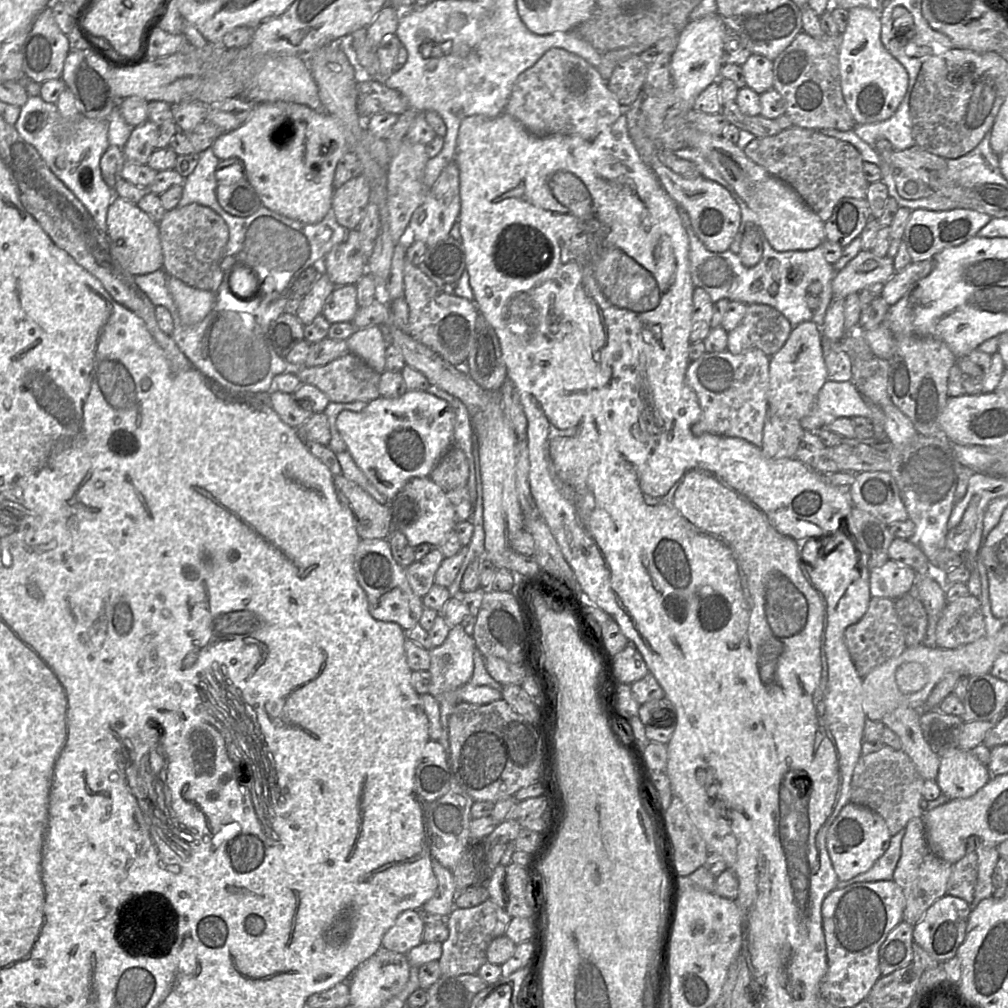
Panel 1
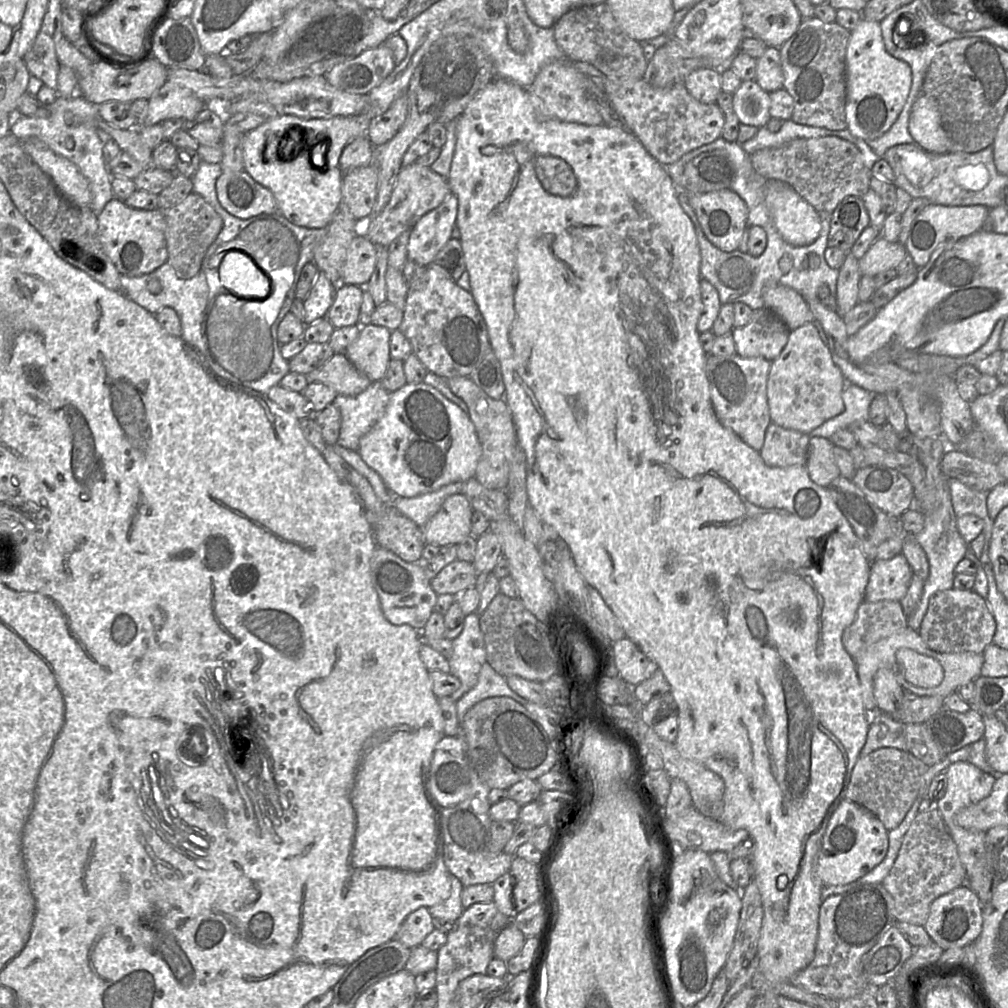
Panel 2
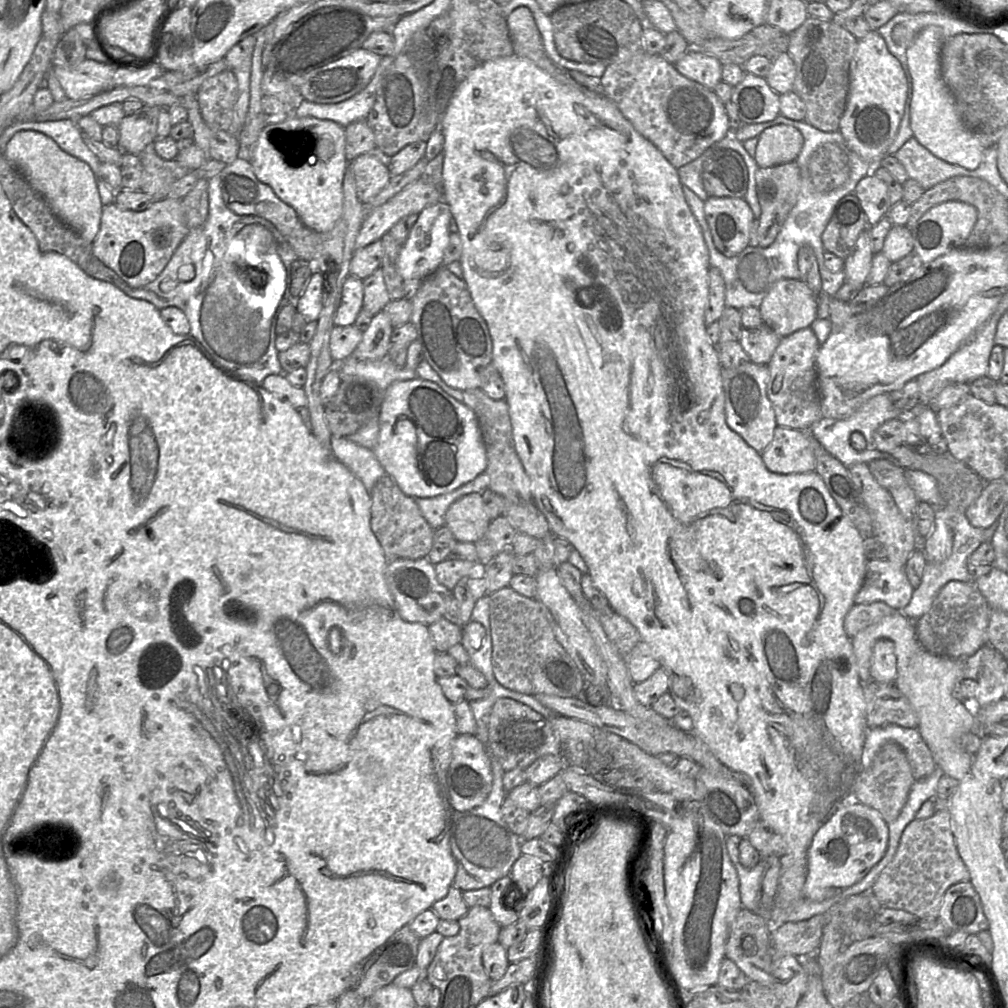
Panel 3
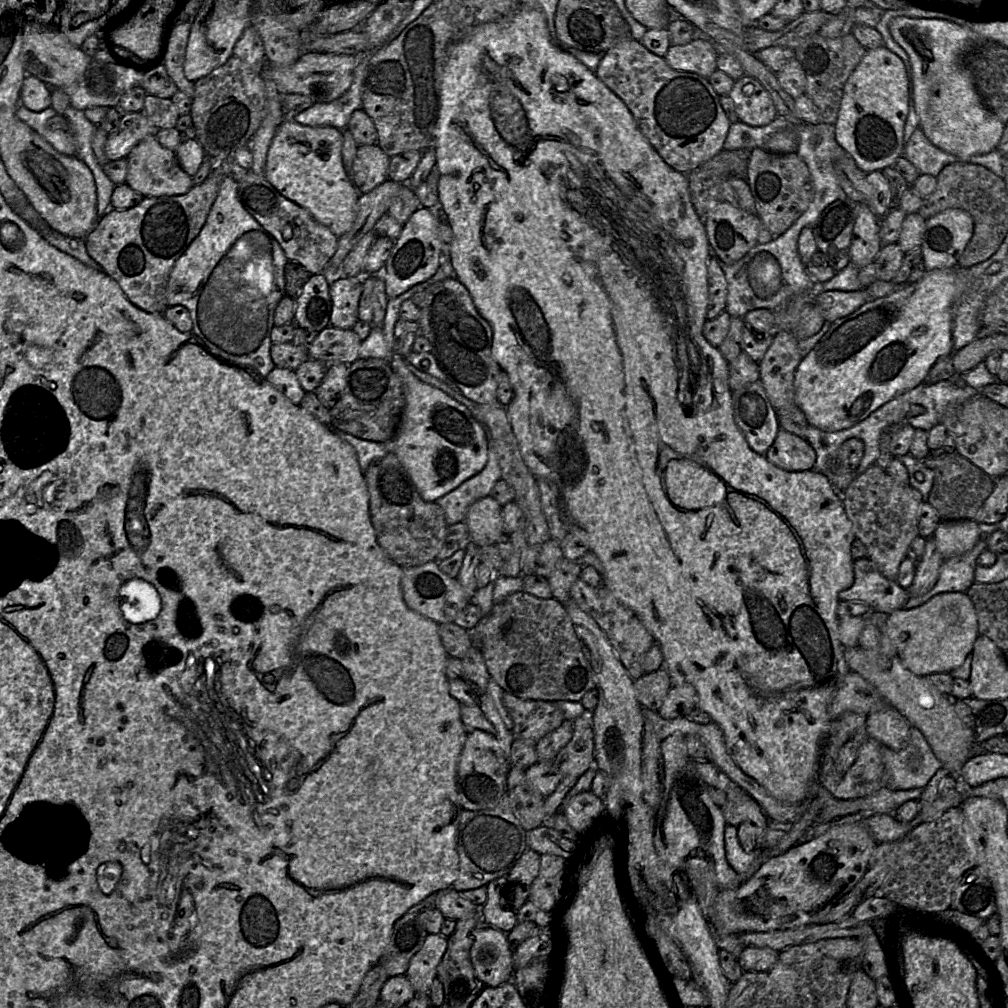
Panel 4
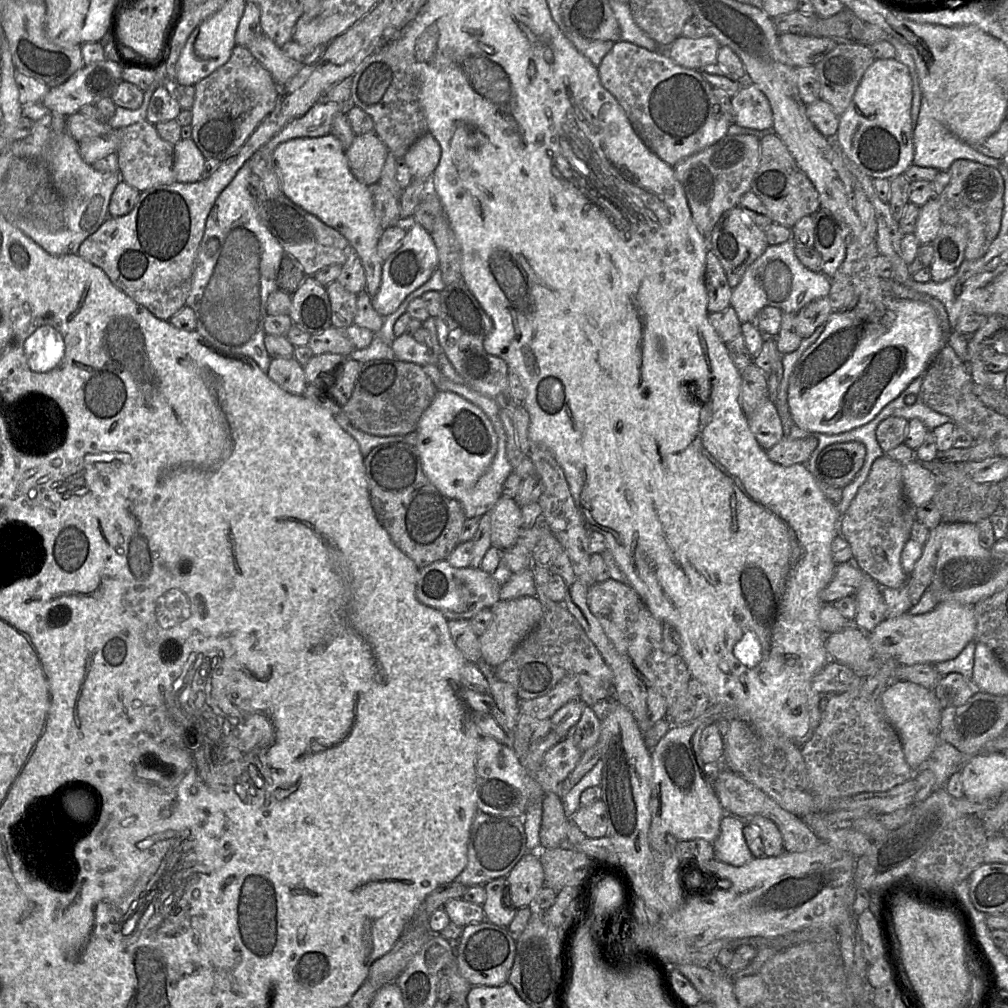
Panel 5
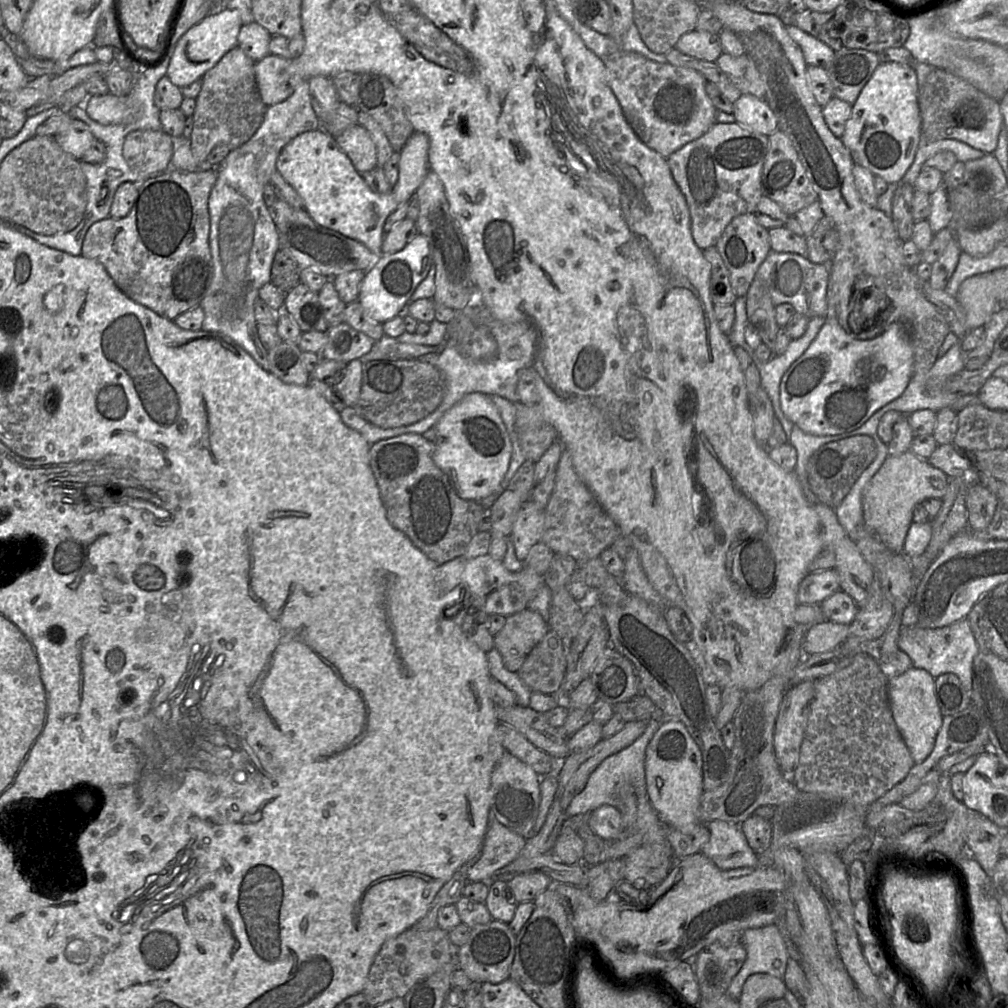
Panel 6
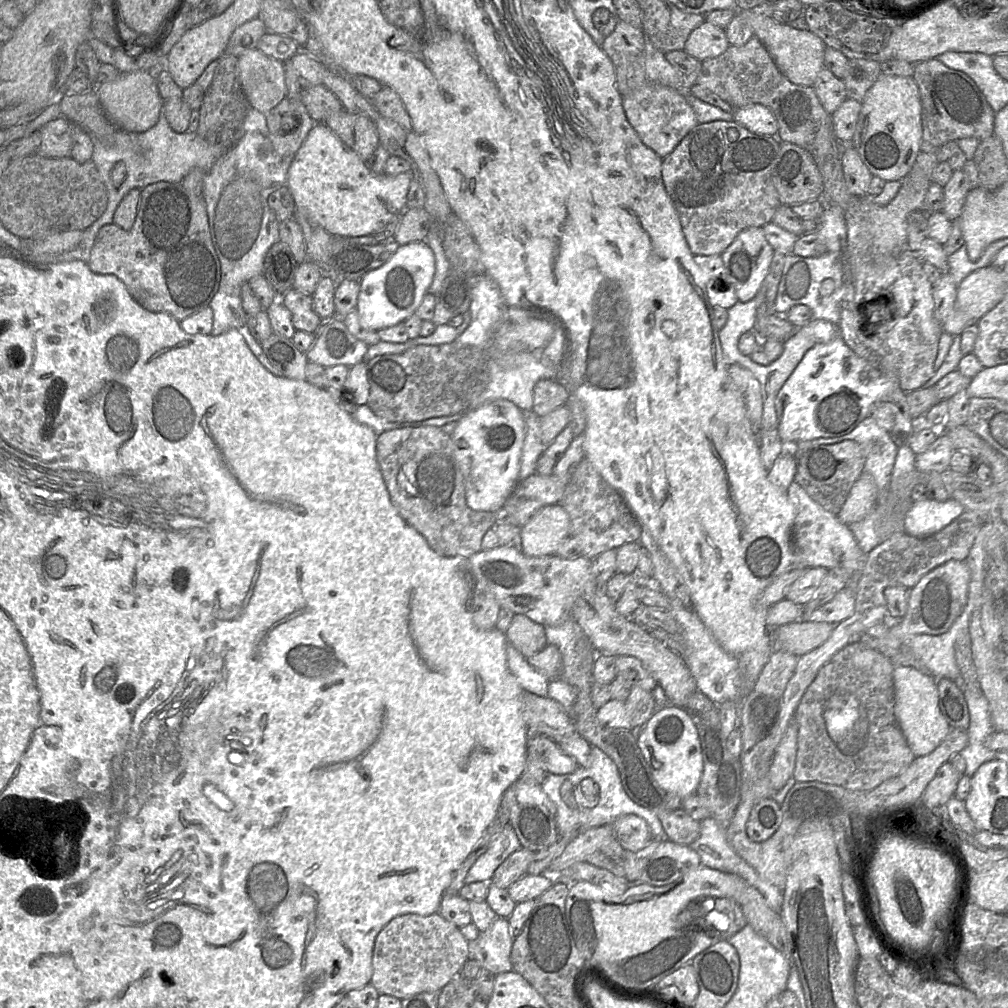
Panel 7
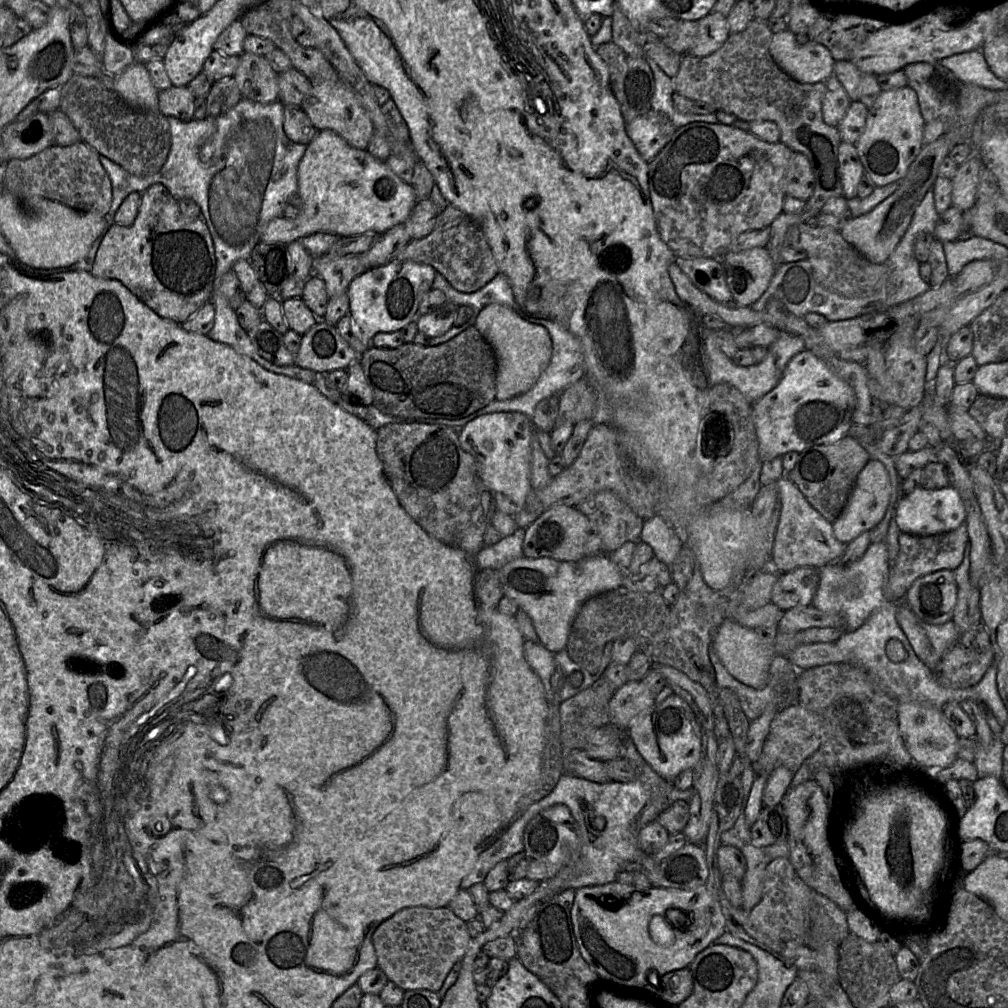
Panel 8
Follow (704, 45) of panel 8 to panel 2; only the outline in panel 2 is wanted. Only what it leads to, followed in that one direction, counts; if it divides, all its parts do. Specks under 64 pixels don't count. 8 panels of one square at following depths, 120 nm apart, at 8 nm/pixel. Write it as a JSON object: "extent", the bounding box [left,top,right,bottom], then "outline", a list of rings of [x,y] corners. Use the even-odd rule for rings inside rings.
{"extent":[684,67,721,104],"outline":[[[704,67],[691,72],[684,84],[688,92],[698,101],[710,104],[716,103],[721,88],[721,74],[719,70]]]}

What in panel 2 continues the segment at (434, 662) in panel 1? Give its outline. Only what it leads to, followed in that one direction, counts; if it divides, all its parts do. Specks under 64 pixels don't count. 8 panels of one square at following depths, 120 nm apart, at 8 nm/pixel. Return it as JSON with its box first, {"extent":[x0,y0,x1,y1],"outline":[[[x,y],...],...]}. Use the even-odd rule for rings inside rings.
{"extent":[447,612,487,701],"outline":[[[476,612],[465,616],[462,631],[452,640],[452,655],[447,660],[449,673],[456,676],[461,683],[460,687],[450,695],[455,701],[476,685],[480,669],[487,662],[479,619],[480,616]]]}

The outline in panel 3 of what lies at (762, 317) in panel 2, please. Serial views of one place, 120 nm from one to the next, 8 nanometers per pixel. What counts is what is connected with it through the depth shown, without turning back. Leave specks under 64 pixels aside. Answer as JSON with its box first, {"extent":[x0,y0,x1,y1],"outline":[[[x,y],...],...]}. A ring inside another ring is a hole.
{"extent":[739,324,781,365],"outline":[[[766,324],[756,328],[743,327],[739,338],[751,362],[759,365],[768,365],[780,341],[781,337]]]}

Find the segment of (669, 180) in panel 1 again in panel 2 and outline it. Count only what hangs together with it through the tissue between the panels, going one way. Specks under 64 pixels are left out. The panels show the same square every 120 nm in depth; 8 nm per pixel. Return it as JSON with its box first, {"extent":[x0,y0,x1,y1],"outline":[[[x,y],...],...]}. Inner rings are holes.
{"extent":[688,188,747,252],"outline":[[[730,188],[688,193],[688,197],[708,240],[725,252],[738,249],[747,226],[745,201]]]}

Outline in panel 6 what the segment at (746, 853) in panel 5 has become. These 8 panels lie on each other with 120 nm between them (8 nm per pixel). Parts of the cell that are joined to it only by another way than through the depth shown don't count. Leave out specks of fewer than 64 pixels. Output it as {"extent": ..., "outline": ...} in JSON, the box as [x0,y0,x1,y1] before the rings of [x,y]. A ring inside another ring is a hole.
{"extent":[700,820,759,870],"outline":[[[721,820],[707,823],[709,841],[700,851],[722,870],[759,866],[758,855],[751,849],[740,824]]]}

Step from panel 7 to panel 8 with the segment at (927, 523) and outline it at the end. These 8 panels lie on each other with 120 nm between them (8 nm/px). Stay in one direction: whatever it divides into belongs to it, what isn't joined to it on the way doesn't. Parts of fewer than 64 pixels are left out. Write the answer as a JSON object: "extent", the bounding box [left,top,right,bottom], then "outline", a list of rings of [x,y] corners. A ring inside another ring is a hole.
{"extent":[896,486,966,536],"outline":[[[951,486],[931,490],[920,487],[904,494],[896,508],[896,523],[901,532],[917,536],[935,535],[959,527],[966,519],[964,502]]]}

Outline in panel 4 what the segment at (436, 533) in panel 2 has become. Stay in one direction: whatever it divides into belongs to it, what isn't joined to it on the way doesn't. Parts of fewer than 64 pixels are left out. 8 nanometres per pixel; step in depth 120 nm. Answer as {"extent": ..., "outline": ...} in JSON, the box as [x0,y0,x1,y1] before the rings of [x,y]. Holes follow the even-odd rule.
{"extent":[463,496,505,547],"outline":[[[490,496],[468,508],[463,522],[469,529],[471,542],[479,547],[493,546],[505,536],[501,511],[502,506]]]}

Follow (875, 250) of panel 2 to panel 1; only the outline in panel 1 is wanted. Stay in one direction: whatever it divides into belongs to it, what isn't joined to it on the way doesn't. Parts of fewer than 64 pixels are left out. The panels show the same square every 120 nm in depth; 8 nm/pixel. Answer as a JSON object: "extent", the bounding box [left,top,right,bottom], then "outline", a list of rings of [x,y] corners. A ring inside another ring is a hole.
{"extent":[832,250,895,299],"outline":[[[861,250],[832,280],[833,299],[845,299],[867,286],[885,284],[895,273],[893,258],[878,257],[871,250]]]}

